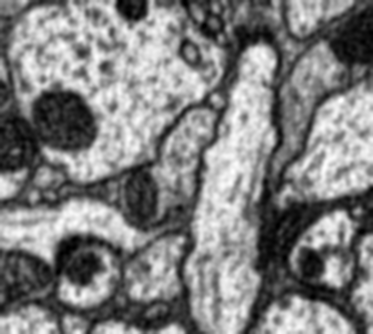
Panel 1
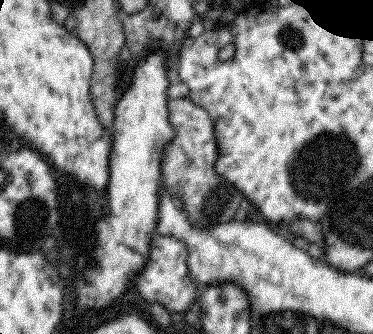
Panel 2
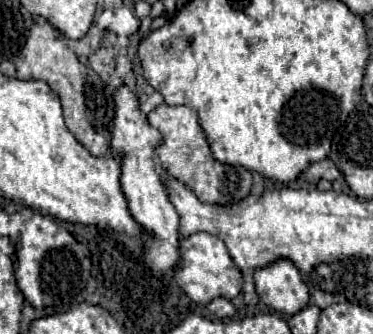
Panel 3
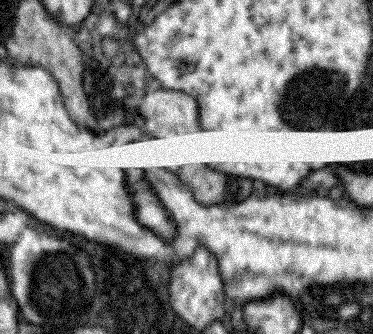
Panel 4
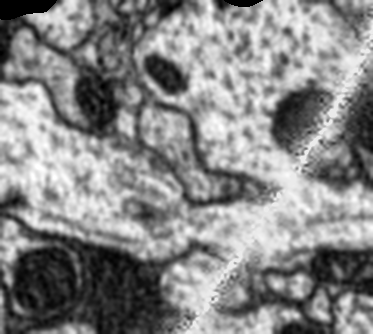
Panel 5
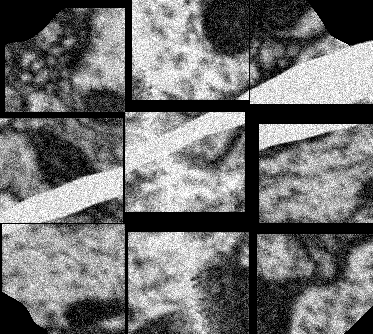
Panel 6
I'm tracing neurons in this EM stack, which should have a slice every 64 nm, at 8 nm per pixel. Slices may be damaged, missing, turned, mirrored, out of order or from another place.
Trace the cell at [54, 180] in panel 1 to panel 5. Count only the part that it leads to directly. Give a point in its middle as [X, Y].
[342, 155]

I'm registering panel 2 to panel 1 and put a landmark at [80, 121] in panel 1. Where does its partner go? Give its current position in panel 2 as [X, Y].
[306, 163]

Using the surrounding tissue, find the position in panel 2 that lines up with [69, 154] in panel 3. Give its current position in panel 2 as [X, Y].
[84, 109]

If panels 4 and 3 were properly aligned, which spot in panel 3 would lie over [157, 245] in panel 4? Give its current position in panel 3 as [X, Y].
[155, 232]

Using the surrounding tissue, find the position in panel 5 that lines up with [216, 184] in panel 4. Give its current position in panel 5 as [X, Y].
[207, 185]

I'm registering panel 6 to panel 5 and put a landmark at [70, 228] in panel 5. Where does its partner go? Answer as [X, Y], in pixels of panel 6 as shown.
[148, 311]

